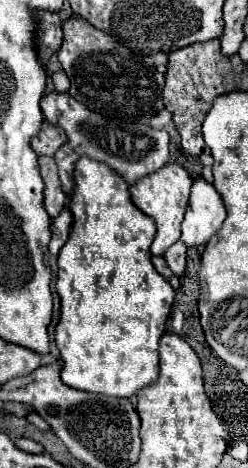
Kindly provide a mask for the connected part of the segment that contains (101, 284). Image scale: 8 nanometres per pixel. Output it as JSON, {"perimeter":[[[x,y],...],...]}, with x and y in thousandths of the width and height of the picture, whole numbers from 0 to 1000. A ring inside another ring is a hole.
{"perimeter":[[[335,335],[310,344],[302,353],[302,412],[286,417],[286,434],[278,447],[294,455],[294,485],[286,485],[286,502],[270,511],[270,519],[254,524],[230,566],[238,566],[238,583],[230,583],[230,626],[246,635],[246,686],[222,699],[222,733],[246,750],[246,771],[254,771],[254,788],[246,788],[246,814],[294,831],[319,835],[351,835],[351,840],[399,840],[399,844],[431,844],[431,848],[480,848],[480,853],[528,853],[560,831],[577,831],[585,823],[609,823],[633,814],[641,806],[641,724],[665,712],[665,694],[690,669],[690,652],[706,639],[706,622],[681,609],[673,596],[657,596],[625,571],[609,566],[609,519],[625,506],[625,476],[609,472],[609,464],[593,464],[585,455],[569,455],[520,421],[520,395],[504,387],[488,387],[488,378],[472,370],[448,370],[448,361],[431,361],[431,353],[367,344],[359,335]]]}

